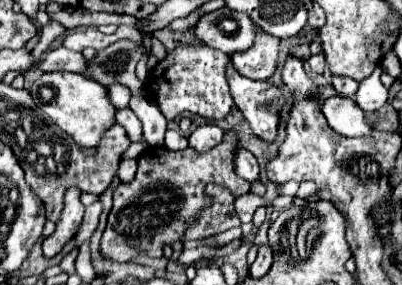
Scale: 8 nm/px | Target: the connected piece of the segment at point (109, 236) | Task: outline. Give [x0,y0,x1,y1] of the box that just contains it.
[100,131,250,261]

